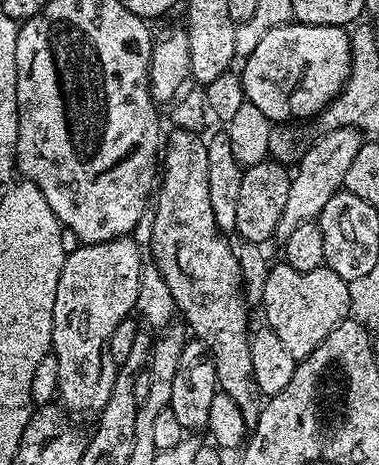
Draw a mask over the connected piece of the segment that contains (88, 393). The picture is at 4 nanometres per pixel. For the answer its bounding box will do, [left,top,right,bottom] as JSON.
[51,237,143,417]

